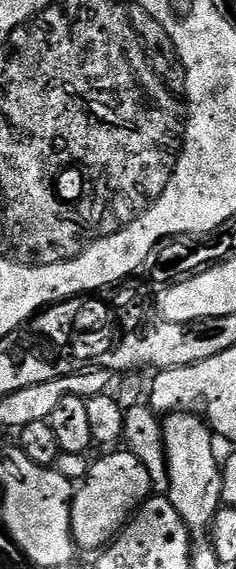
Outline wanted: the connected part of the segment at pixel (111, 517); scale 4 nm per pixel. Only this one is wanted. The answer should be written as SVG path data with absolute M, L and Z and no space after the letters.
M120 449L105 453L108 455L97 462L93 461L88 467L88 477L79 483L75 491L72 500L72 539L81 551L103 550L124 529L140 503L147 502L153 493L150 472L146 472L142 460L127 449Z

